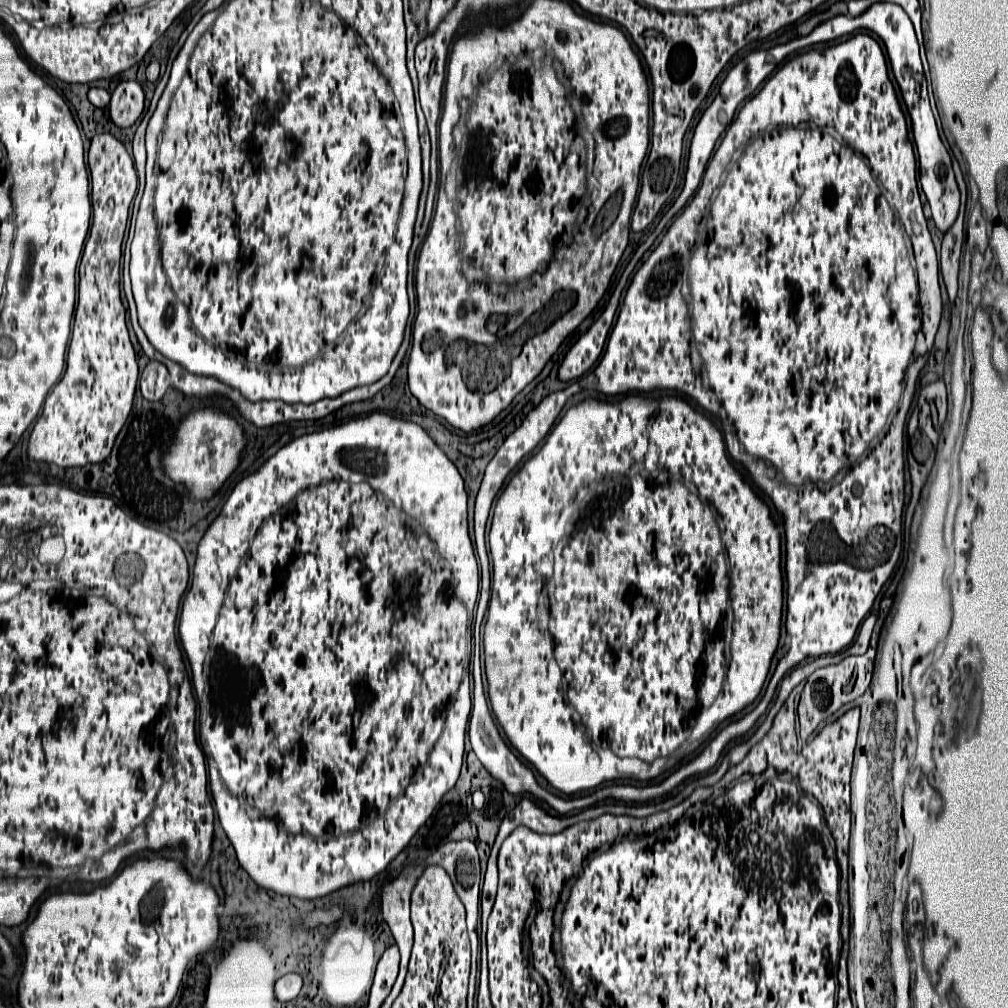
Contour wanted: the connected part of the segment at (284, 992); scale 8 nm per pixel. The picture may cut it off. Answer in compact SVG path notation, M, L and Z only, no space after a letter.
M287 973L275 983L275 995L279 1001L291 1001L299 995L303 987L303 977L297 973Z

